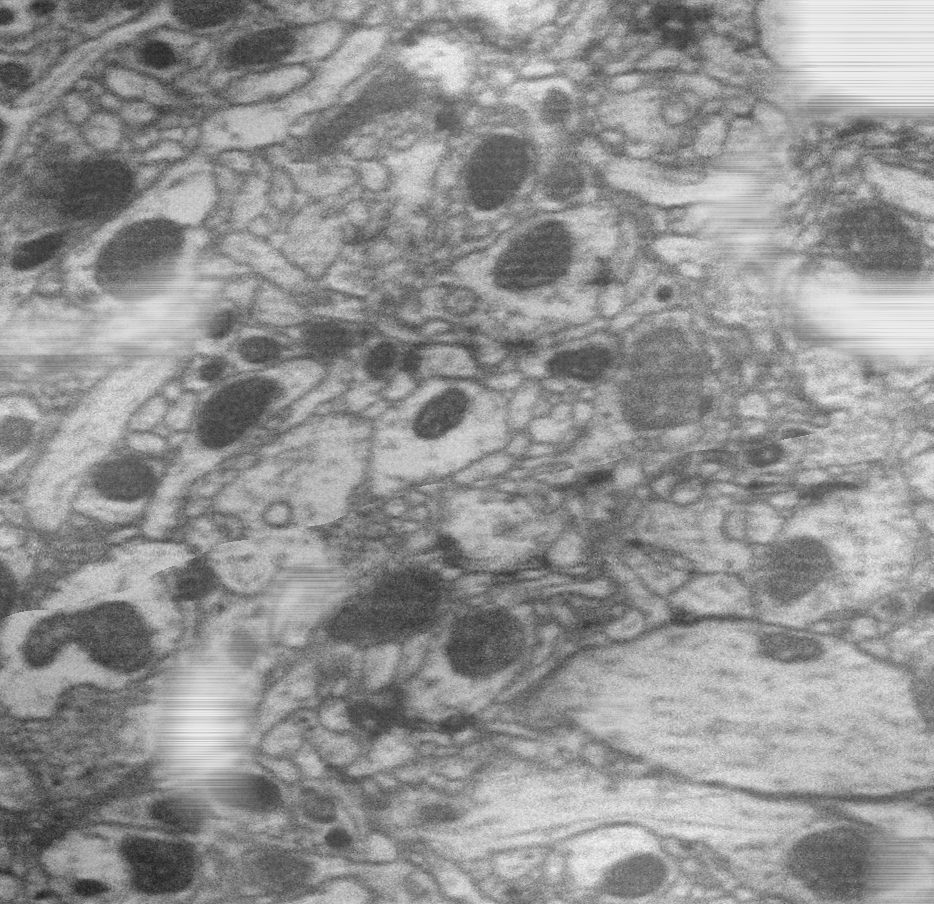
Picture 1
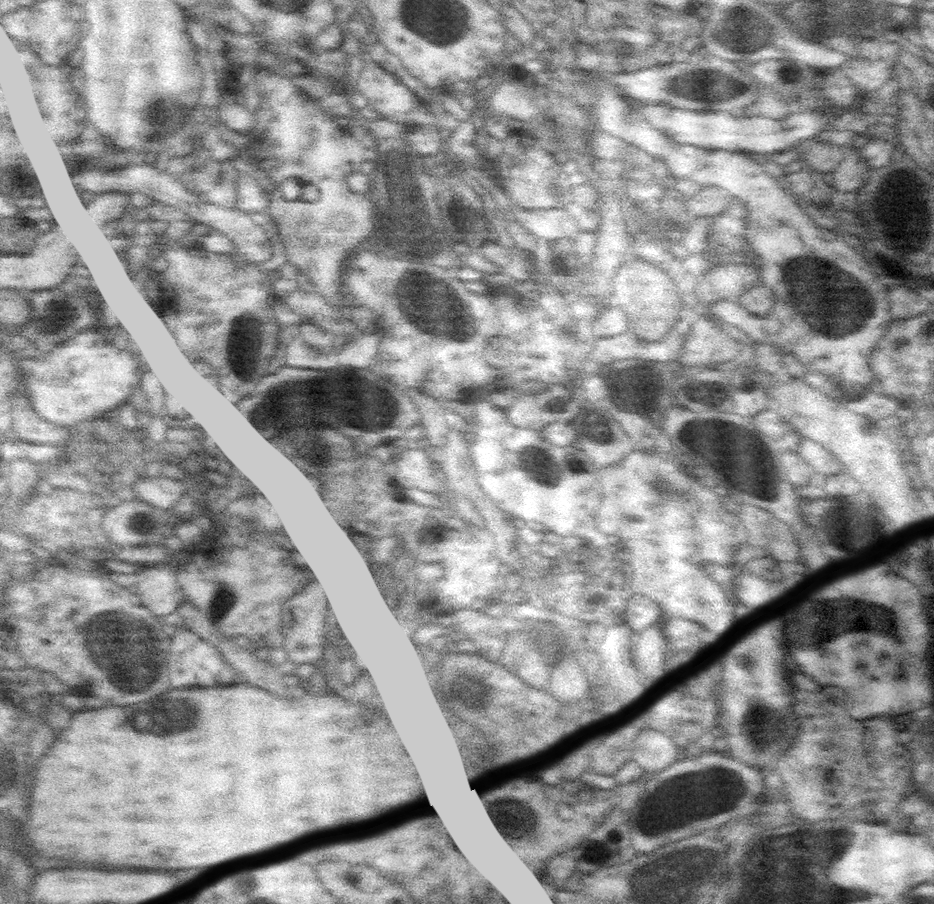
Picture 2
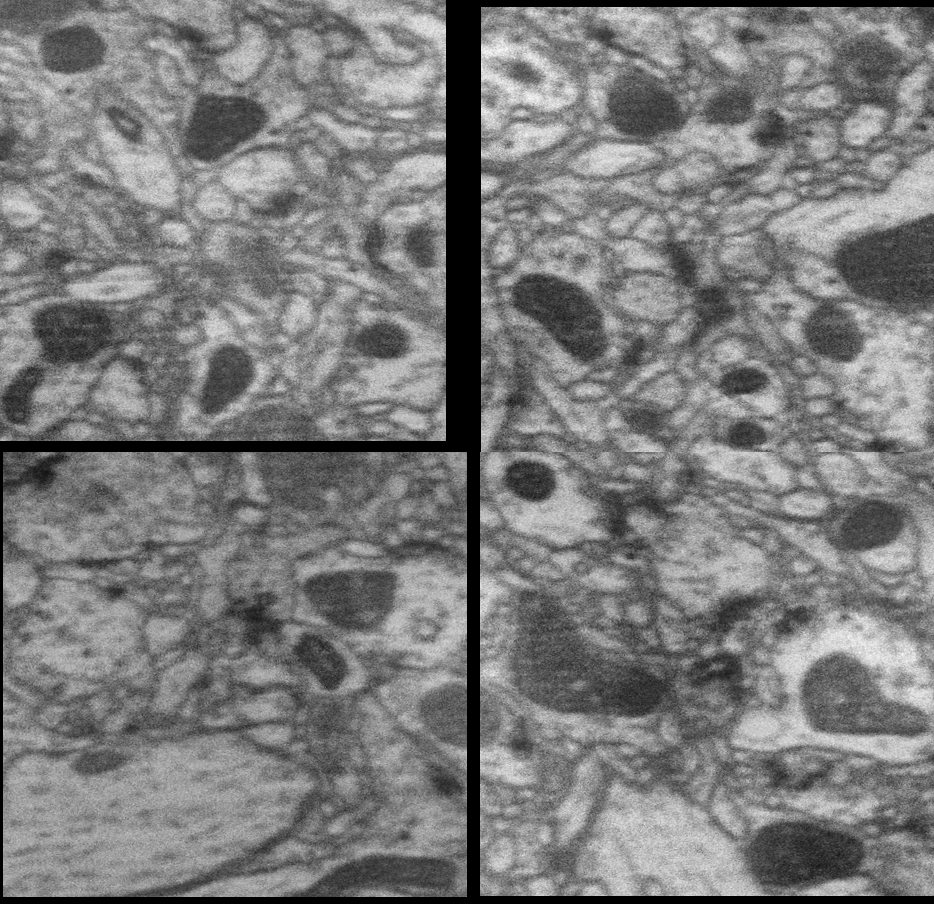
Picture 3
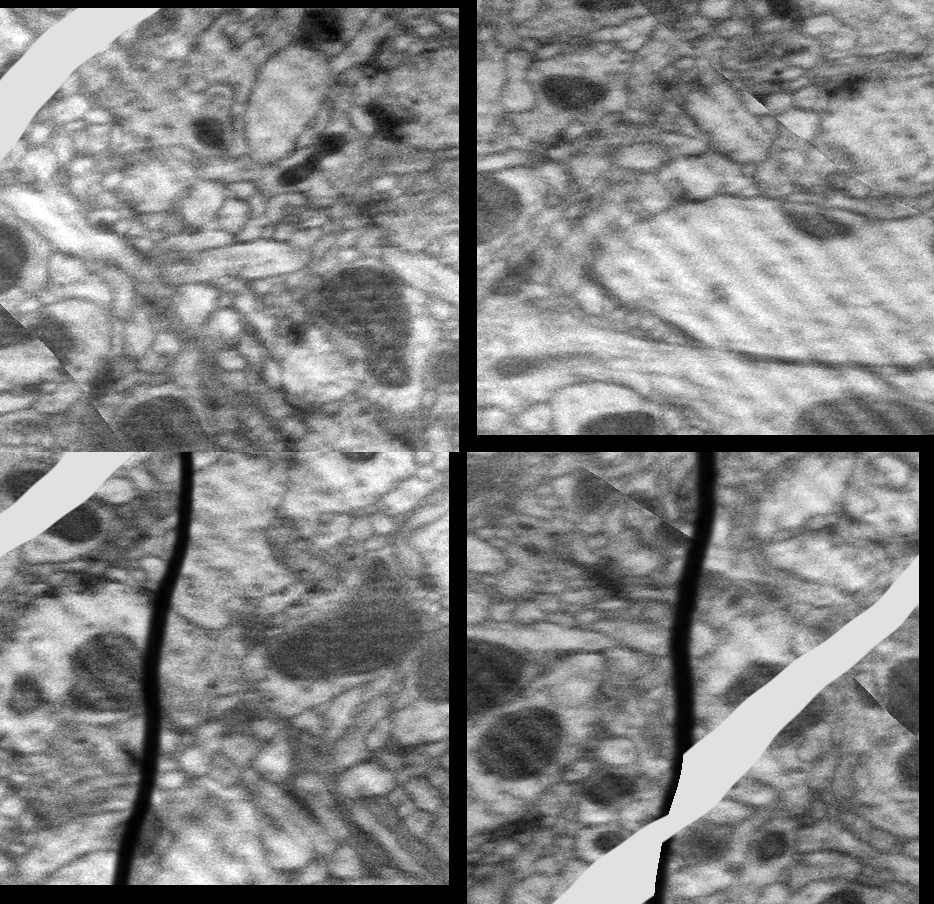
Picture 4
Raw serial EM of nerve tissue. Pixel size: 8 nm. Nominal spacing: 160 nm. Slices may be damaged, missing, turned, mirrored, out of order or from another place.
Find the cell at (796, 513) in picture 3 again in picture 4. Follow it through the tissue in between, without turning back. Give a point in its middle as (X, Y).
(116, 491)

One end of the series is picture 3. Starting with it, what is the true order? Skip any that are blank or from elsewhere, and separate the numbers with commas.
3, 4, 1, 2

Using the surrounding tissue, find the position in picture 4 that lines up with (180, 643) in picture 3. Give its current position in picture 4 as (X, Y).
(761, 121)

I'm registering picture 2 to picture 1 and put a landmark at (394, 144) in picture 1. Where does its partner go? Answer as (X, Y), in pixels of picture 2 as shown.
(555, 189)

